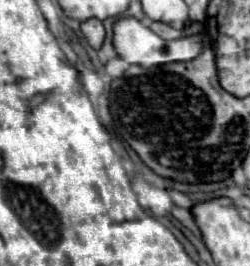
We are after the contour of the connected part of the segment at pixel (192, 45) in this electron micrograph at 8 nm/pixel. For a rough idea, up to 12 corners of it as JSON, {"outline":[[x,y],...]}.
{"outline":[[137,18],[113,26],[117,54],[143,68],[189,62],[207,32],[163,40]]}

